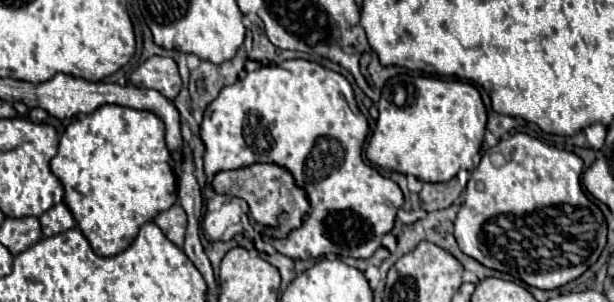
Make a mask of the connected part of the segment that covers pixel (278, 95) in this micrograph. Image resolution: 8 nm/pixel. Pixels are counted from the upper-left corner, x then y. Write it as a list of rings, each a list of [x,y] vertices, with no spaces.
[[[290,59],[280,65],[260,67],[250,71],[244,79],[220,91],[204,115],[200,135],[206,145],[204,171],[214,177],[222,169],[240,169],[254,163],[276,163],[286,167],[298,187],[304,187],[312,213],[302,227],[290,231],[282,239],[272,238],[276,250],[290,259],[320,259],[326,255],[336,257],[370,257],[382,237],[394,227],[397,211],[404,204],[400,187],[382,177],[374,167],[366,165],[360,157],[362,145],[368,135],[368,121],[356,107],[350,83],[336,71],[306,59]]]

